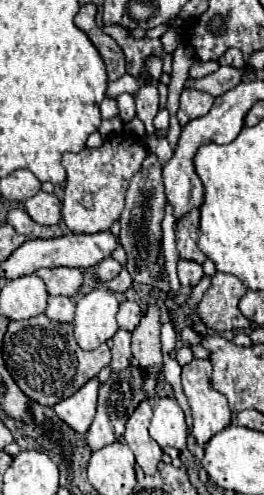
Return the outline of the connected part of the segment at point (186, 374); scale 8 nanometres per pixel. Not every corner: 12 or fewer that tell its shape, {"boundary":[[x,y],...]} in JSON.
{"boundary":[[209,360],[183,366],[181,384],[203,446],[229,426],[227,398],[211,386]]}

